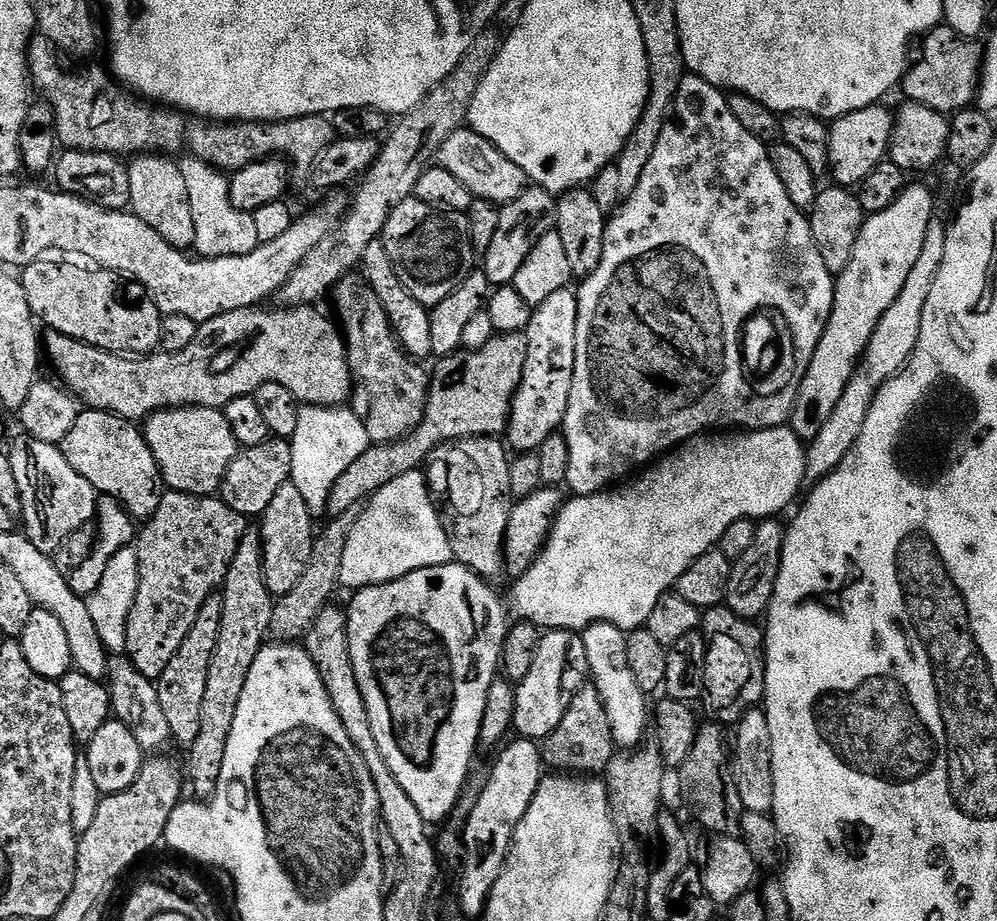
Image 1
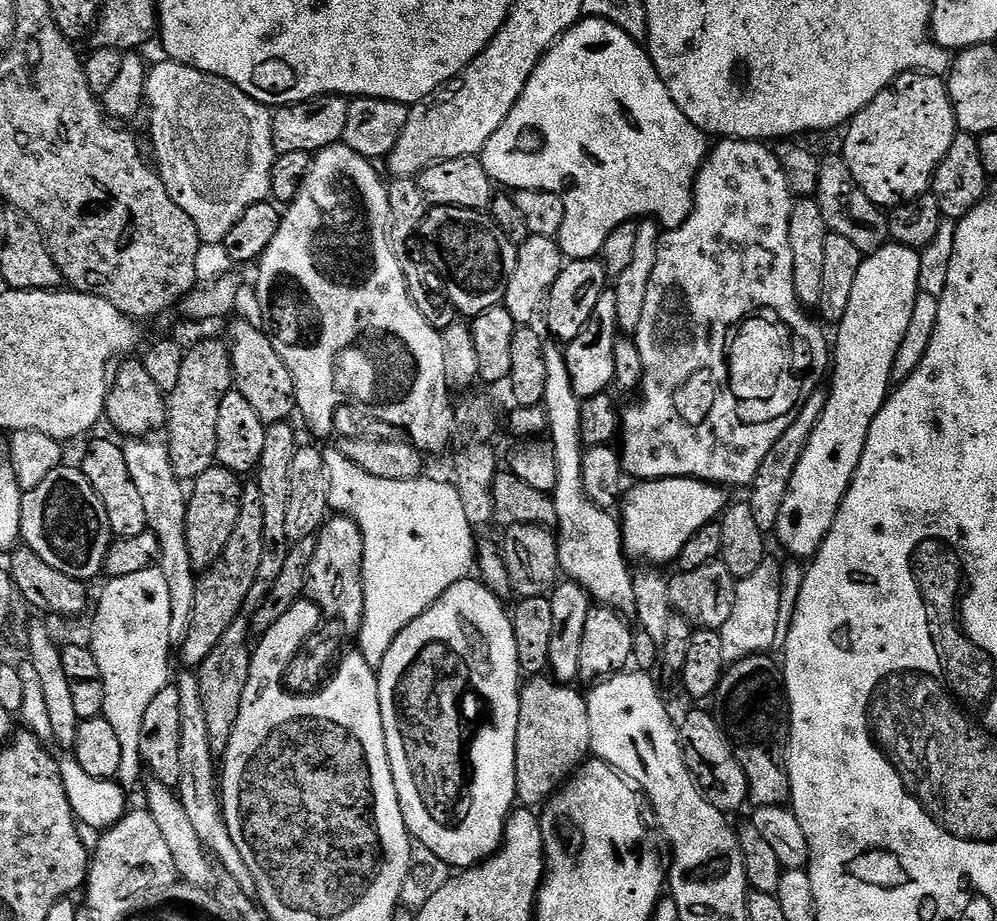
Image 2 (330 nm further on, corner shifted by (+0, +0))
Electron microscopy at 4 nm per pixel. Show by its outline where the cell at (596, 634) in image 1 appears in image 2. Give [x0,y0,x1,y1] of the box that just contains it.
[542,342,635,614]

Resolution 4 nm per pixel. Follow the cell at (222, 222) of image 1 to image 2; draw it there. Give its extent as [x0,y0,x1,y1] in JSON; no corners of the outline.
[144,60,278,244]

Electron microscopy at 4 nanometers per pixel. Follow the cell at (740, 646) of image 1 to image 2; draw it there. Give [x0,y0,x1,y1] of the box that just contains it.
[714,654,792,807]

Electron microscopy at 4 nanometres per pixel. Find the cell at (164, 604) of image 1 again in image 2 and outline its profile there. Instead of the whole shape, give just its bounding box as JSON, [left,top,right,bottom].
[178,482,263,670]

